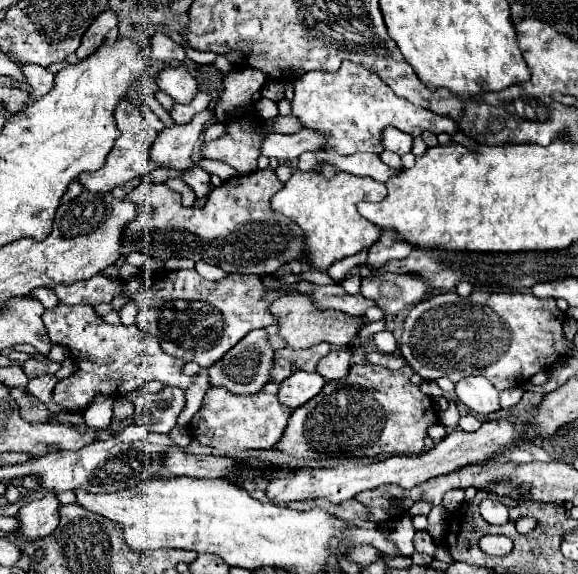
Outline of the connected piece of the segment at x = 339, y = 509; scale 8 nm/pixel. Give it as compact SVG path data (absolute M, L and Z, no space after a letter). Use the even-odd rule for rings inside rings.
M320 498L320 500L304 500L304 502L294 502L294 504L288 504L288 506L292 506L292 508L296 508L296 510L310 510L310 508L322 508L322 510L326 510L326 512L330 512L332 516L336 514L336 518L340 518L340 520L368 520L370 518L370 512L368 512L368 508L364 506L364 504L360 504L358 500L346 500L346 502L342 502L342 504L332 504L332 502L328 502L328 500L324 500L324 498Z

